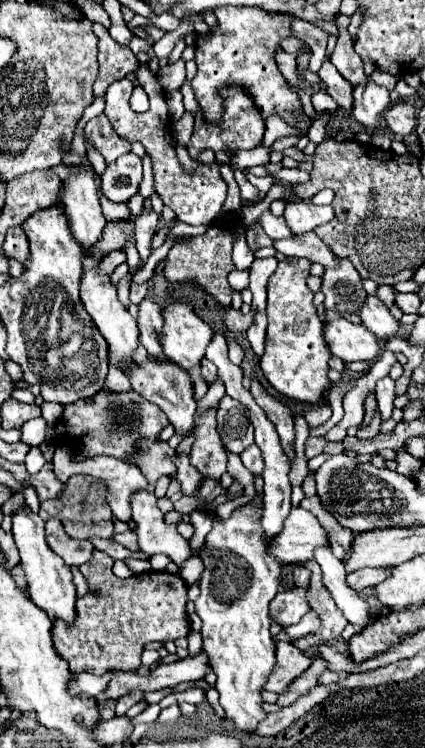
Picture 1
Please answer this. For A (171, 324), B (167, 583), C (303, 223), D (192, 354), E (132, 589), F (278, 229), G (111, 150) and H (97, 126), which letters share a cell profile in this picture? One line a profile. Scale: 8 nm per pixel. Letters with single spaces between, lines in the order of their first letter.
A D
B E
C
F
G H

